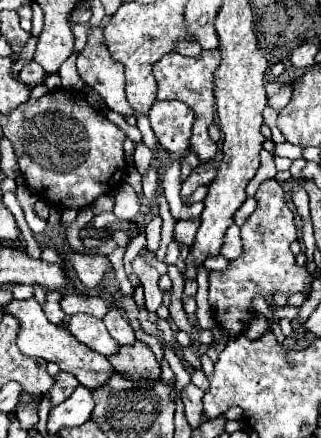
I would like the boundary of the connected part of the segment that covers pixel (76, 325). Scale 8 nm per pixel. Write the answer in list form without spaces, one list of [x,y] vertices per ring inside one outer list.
[[[76,313],[68,321],[68,331],[86,347],[102,353],[102,355],[112,355],[118,351],[118,343],[108,335],[106,325],[102,319],[96,319],[94,315],[88,313]]]

